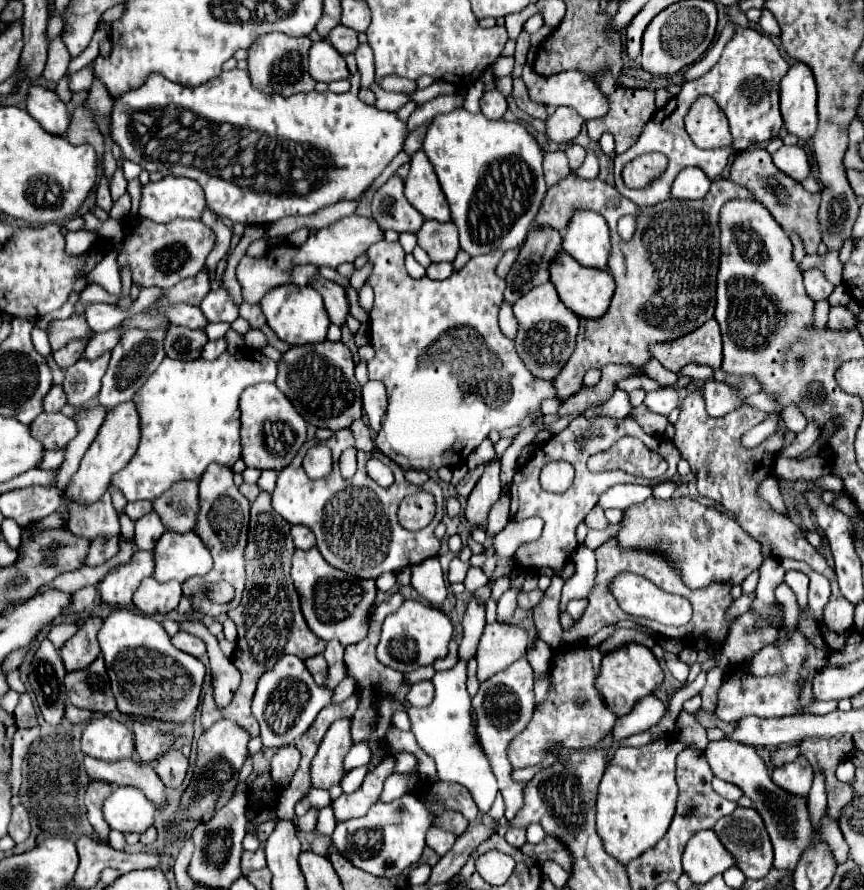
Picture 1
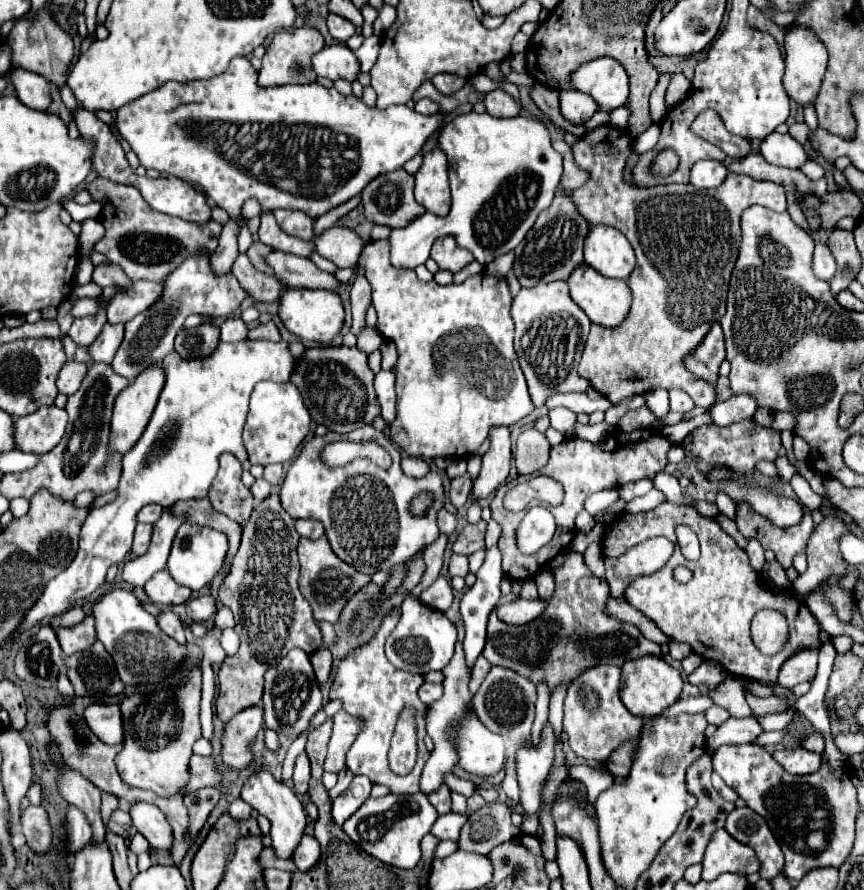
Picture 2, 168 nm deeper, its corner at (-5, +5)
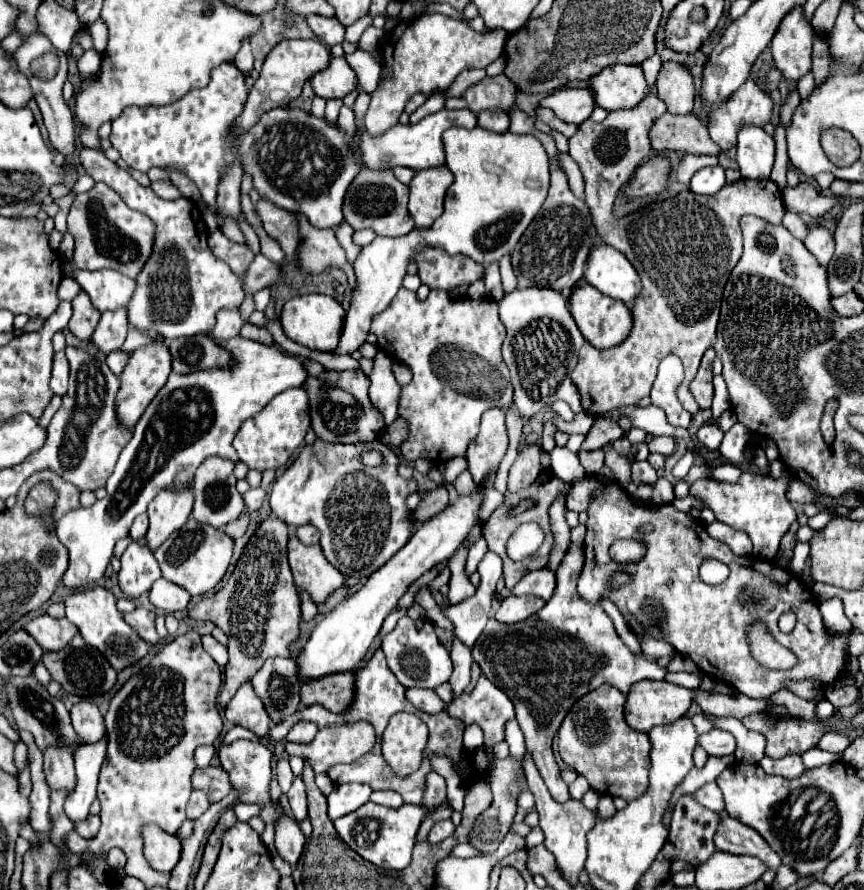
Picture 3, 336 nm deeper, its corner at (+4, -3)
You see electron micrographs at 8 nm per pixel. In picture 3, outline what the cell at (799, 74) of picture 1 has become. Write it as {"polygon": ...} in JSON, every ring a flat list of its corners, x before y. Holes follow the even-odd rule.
{"polygon":[[801,7,793,9,781,21,769,49,775,67,783,73,787,83,797,83,803,75,811,71,811,43,813,27,805,21]]}

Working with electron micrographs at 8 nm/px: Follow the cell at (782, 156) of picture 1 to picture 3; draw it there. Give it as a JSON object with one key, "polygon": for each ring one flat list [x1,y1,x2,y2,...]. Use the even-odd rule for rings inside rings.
{"polygon":[[741,127,737,135,737,163,745,179,769,179,775,163,775,139,761,127]]}

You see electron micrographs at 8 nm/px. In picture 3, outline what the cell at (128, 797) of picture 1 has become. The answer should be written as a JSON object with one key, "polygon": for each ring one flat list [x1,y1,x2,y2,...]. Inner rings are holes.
{"polygon":[[145,825,141,827,141,839,143,839,143,853,145,859,151,863,153,869,169,873,181,855,181,845,175,835,169,835,161,827]]}

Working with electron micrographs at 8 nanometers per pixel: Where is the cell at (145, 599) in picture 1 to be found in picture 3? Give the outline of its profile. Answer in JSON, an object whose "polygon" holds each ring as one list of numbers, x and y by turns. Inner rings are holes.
{"polygon":[[157,579,149,591,149,601,167,613,183,611,189,599,191,595,185,593,183,587,177,587,175,583,169,583,167,579]]}

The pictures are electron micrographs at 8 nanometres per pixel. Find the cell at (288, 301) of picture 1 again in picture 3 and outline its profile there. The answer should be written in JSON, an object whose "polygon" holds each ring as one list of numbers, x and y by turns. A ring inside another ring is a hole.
{"polygon":[[319,293,291,297,283,305,283,311,279,317,283,331,291,341,309,349,317,349,317,351,333,351,337,347,341,329,343,329,343,319,345,319,343,307,333,297,319,295]]}

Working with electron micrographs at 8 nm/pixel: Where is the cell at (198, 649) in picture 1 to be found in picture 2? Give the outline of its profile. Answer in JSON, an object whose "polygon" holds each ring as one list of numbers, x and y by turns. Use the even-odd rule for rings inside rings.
{"polygon":[[164,609,164,611,158,615,158,627,160,627,168,637,176,639,178,643,186,643,184,629,182,629,182,619,180,619,176,613]]}

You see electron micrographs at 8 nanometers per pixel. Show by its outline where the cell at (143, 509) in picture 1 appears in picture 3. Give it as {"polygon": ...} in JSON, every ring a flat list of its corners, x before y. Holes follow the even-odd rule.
{"polygon":[[143,513,143,515,139,515,137,519,135,519,135,523,133,523,133,527,131,527,131,539,133,541,139,541,139,539,143,539,145,537,145,533,147,533,147,525,149,525,149,521,147,521,147,515]]}

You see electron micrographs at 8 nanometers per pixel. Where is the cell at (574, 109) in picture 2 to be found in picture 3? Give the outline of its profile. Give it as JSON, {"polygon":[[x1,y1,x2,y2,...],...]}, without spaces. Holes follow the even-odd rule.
{"polygon":[[563,89,561,93,555,91,539,101,541,107,549,107,561,121,581,125,589,119,591,111,595,109,595,101,589,89]]}

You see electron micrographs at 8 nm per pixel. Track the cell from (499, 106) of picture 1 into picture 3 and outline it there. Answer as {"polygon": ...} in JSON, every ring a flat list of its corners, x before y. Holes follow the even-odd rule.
{"polygon":[[481,111,477,115,477,125,495,133,505,133,509,129,509,113,507,111]]}

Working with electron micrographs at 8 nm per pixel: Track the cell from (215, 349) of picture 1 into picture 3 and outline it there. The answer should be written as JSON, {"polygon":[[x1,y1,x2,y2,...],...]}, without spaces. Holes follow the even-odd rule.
{"polygon":[[221,311,217,315,217,325,213,329,215,339,233,339,239,335,239,329,243,327,243,321,239,317,239,311]]}

